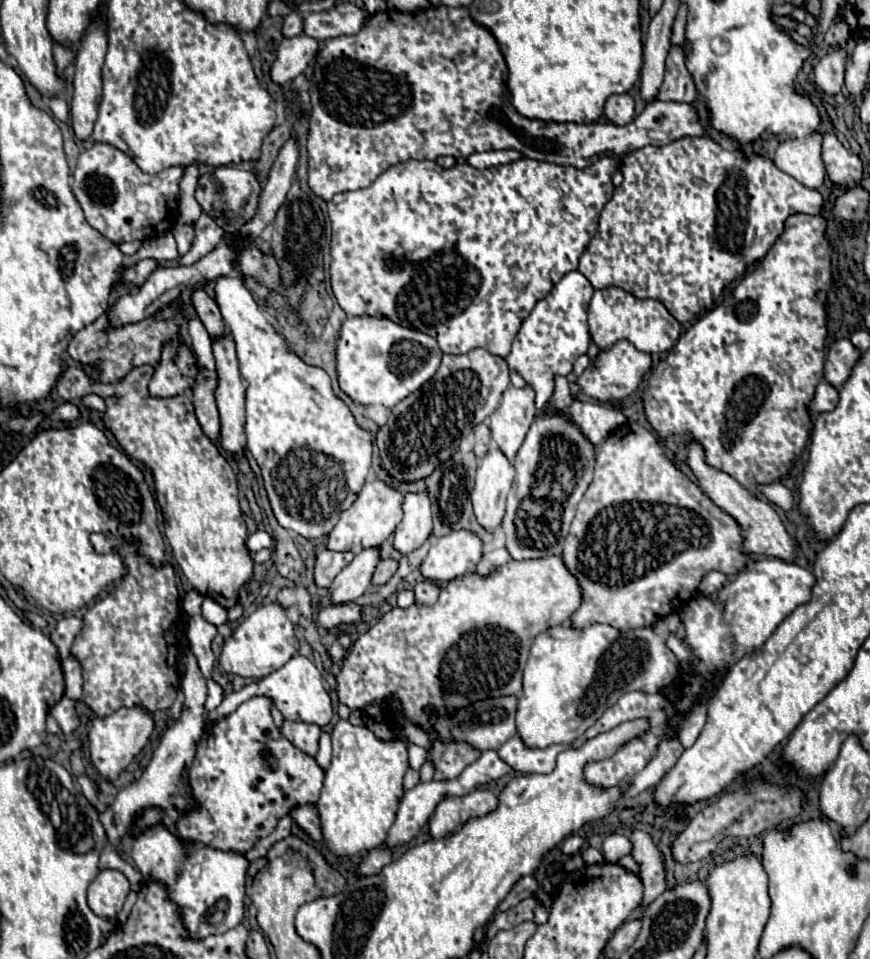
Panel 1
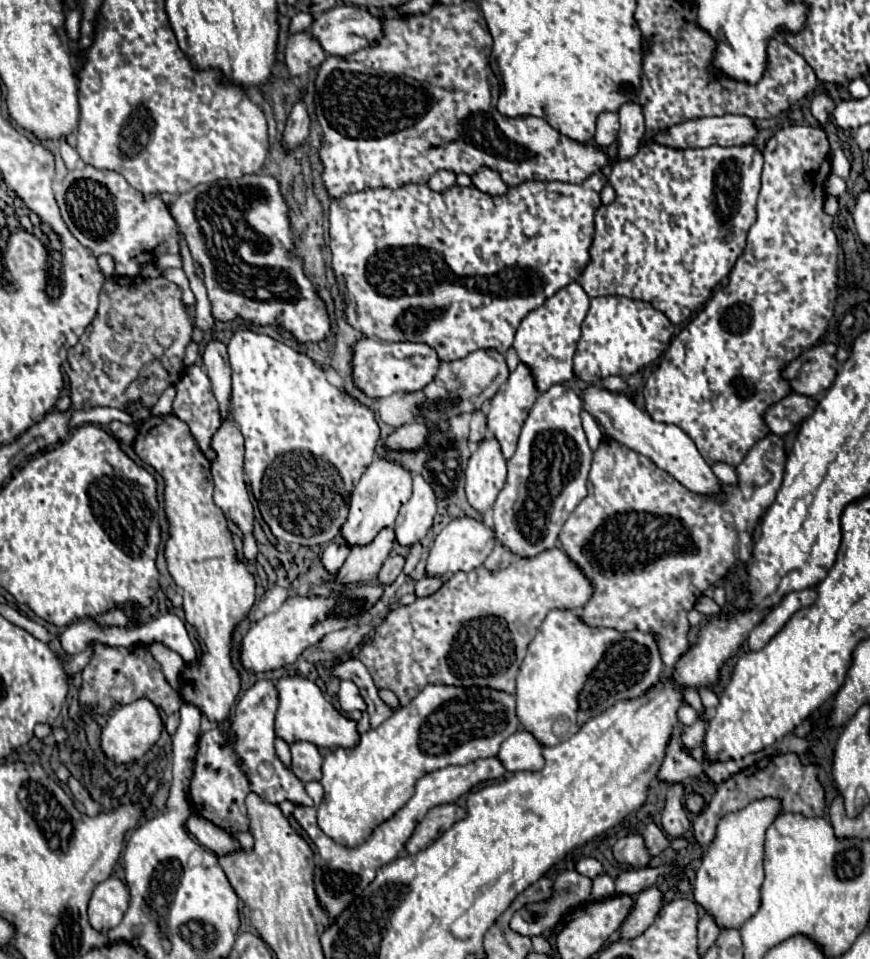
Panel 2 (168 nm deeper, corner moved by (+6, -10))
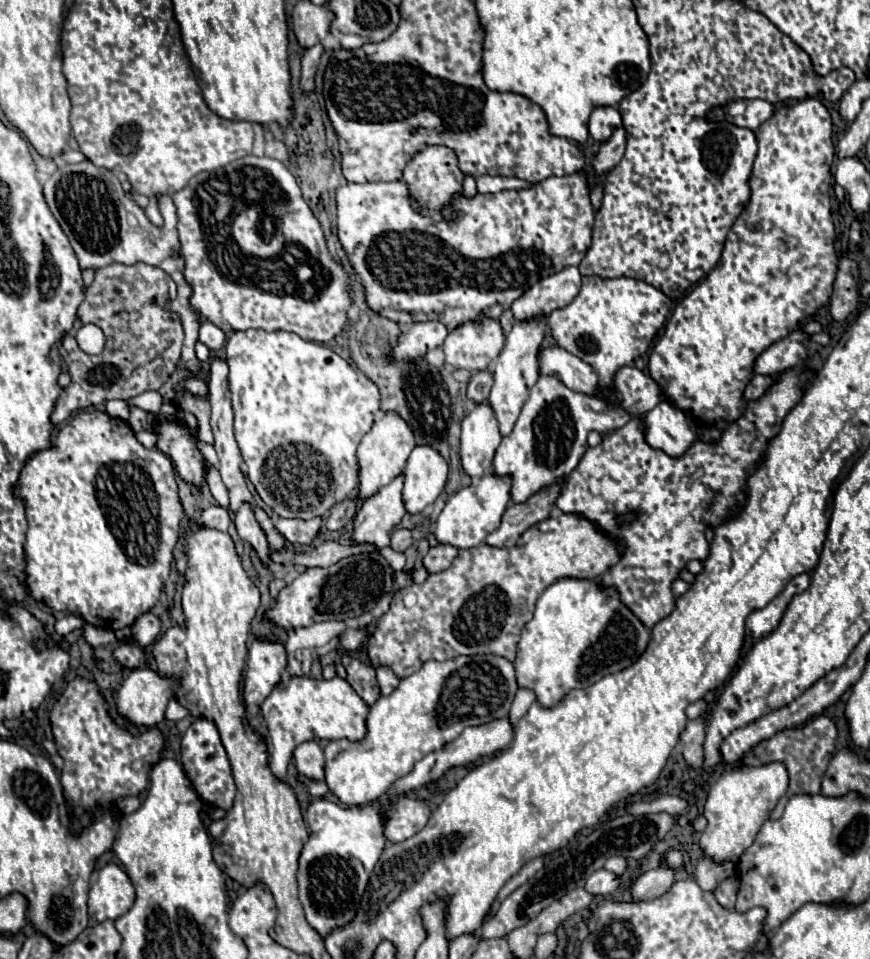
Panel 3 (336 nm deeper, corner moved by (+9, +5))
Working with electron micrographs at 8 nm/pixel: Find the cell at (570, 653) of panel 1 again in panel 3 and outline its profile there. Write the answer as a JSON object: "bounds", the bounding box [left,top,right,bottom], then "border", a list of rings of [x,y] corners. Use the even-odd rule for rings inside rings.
{"bounds":[515,578,649,704],"border":[[[559,578],[537,600],[533,618],[517,644],[515,672],[521,688],[531,688],[539,704],[555,704],[571,688],[587,688],[611,672],[631,666],[647,648],[649,630],[621,602],[619,592],[583,578]]]}

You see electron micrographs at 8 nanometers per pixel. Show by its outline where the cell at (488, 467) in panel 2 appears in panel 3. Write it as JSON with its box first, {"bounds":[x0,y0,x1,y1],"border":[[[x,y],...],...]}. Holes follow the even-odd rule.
{"bounds":[461,402,499,478],"border":[[[489,402],[475,404],[461,424],[461,462],[471,478],[479,478],[487,472],[499,442],[499,426]]]}

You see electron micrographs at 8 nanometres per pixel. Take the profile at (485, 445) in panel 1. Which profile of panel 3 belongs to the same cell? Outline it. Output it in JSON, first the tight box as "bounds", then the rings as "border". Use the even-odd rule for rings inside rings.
{"bounds":[467,370,493,402],"border":[[[491,370],[473,372],[473,376],[469,380],[469,386],[467,386],[467,396],[473,402],[487,400],[489,398],[489,392],[491,392],[491,386],[493,386],[493,372]]]}

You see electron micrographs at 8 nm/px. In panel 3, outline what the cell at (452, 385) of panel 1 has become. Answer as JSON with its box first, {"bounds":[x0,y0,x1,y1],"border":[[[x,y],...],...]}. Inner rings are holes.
{"bounds":[443,316,505,372],"border":[[[481,316],[453,328],[443,344],[445,362],[455,368],[467,368],[471,372],[487,368],[489,362],[499,356],[505,344],[505,334],[499,320]]]}

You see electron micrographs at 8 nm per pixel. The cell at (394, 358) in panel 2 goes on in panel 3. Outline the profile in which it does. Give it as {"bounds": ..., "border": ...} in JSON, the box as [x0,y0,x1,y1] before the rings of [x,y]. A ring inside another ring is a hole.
{"bounds":[393,320,447,360],"border":[[[437,320],[411,324],[399,336],[399,342],[397,342],[397,348],[393,350],[393,356],[397,360],[413,360],[417,356],[427,354],[427,350],[441,346],[445,336],[447,336],[447,328]]]}

